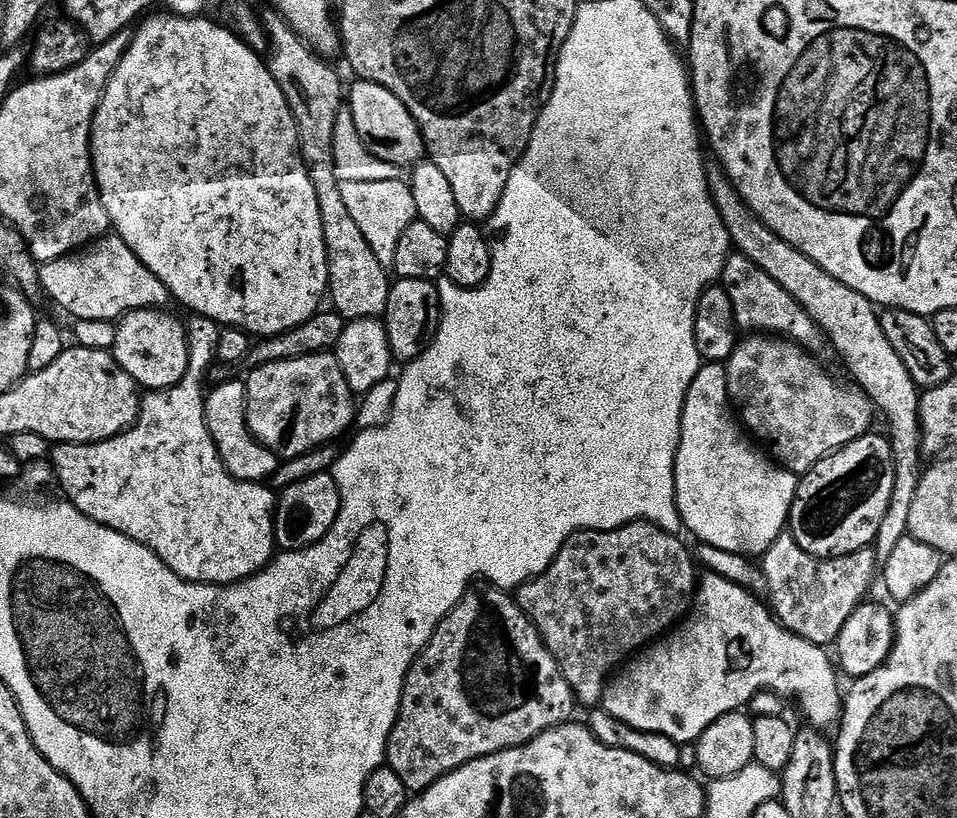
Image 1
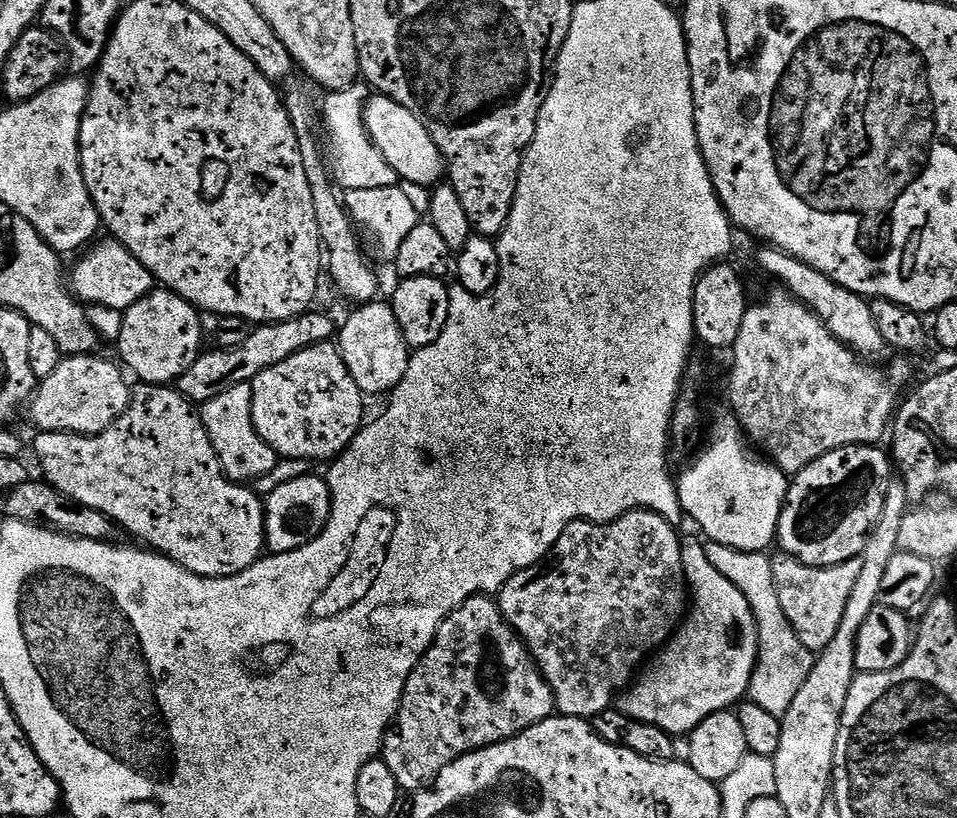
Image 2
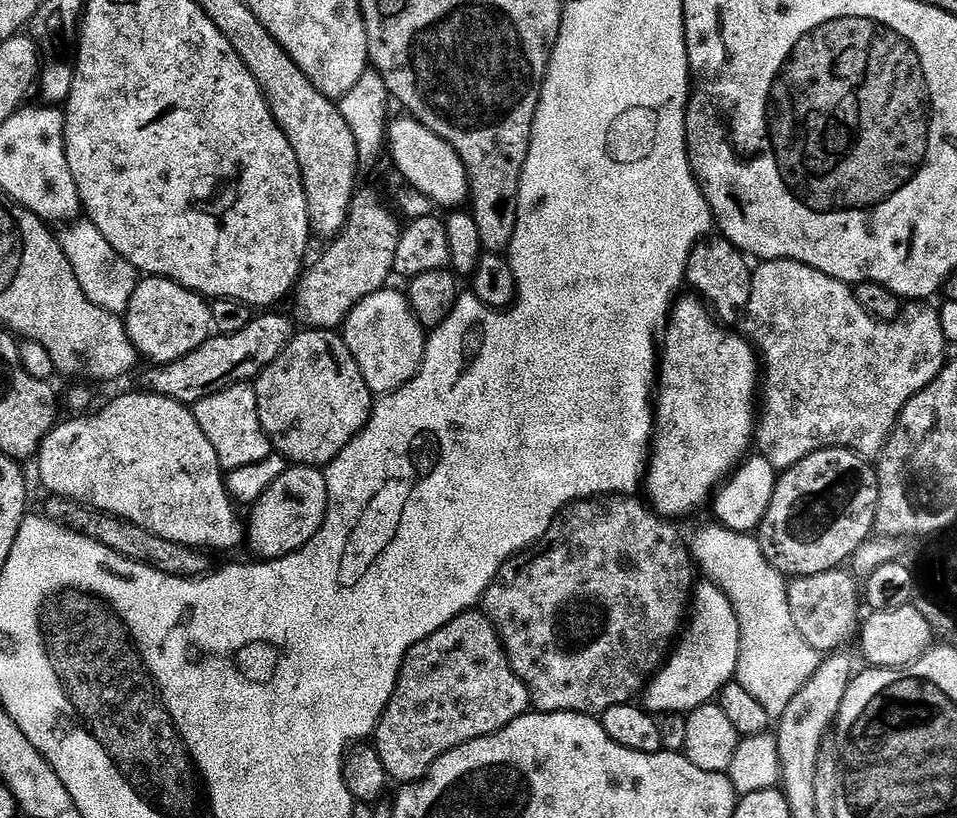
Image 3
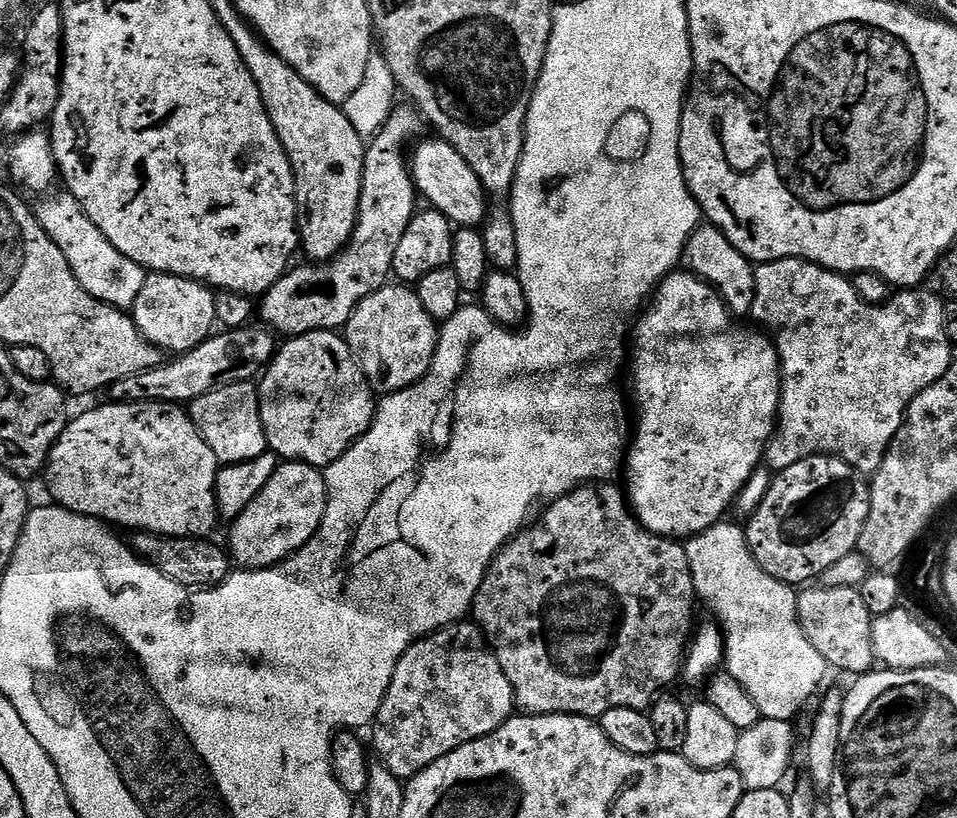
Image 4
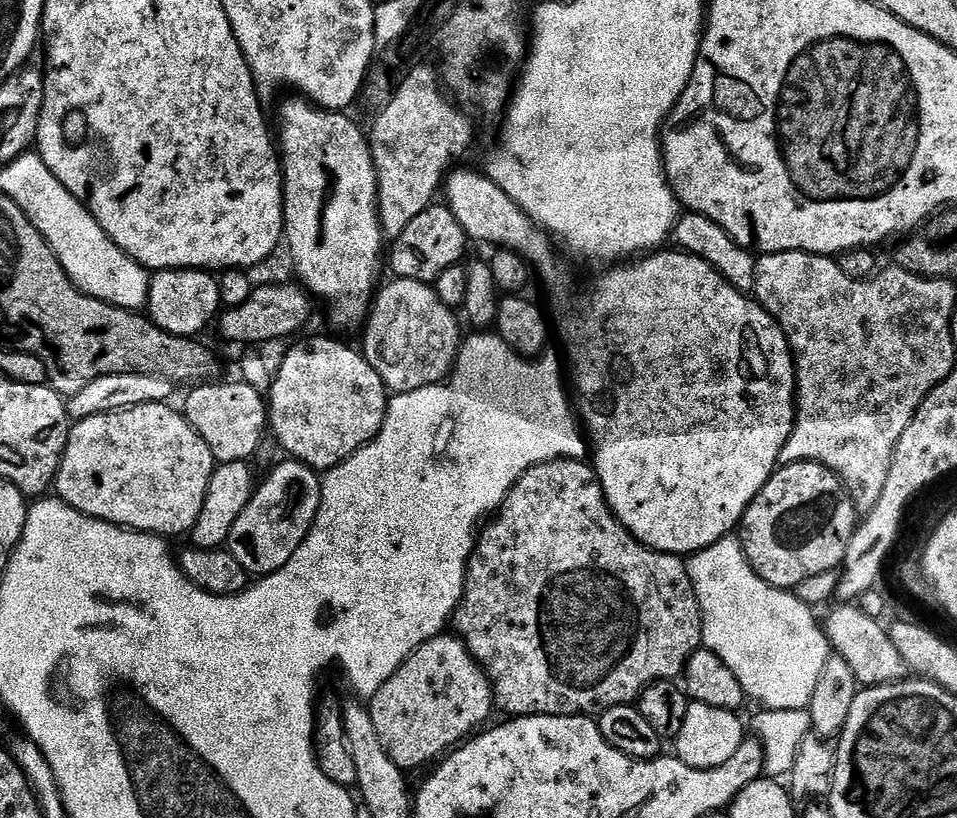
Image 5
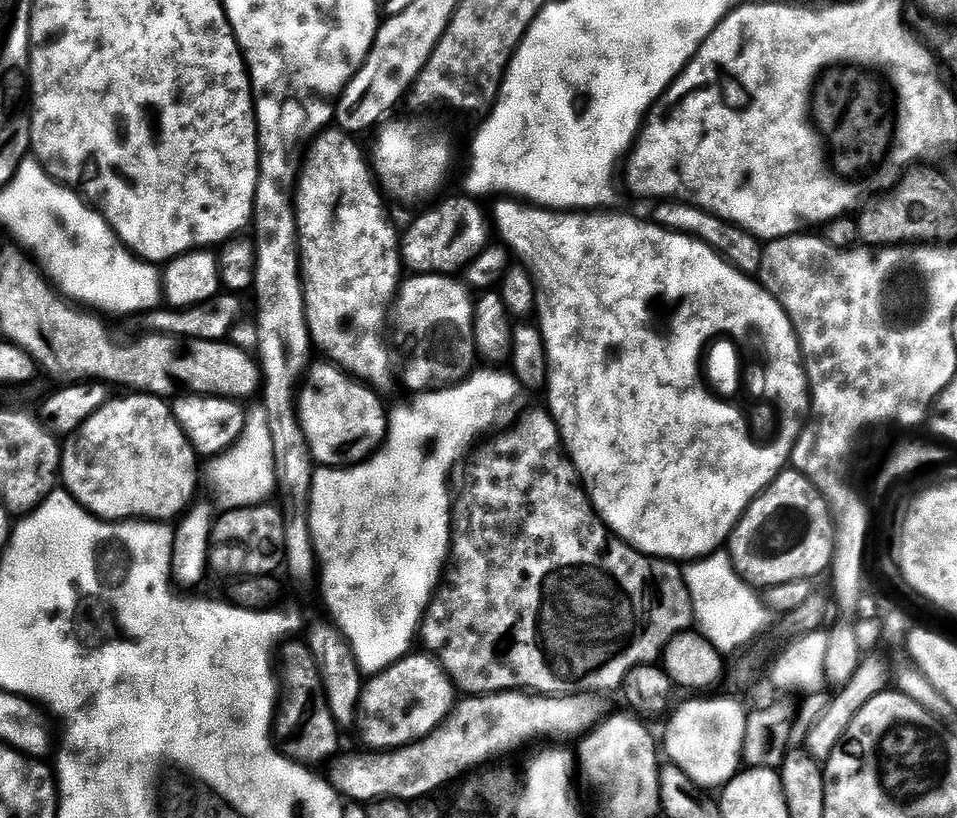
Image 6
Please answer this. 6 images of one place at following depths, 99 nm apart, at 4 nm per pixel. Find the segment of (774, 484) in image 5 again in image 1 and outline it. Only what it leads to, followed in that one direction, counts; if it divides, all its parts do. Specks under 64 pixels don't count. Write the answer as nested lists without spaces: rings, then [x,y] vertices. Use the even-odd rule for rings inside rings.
[[[869,434],[858,438],[854,442],[850,442],[845,448],[840,448],[832,453],[831,456],[825,456],[822,462],[815,464],[808,472],[803,473],[799,477],[797,486],[797,494],[794,498],[792,509],[789,512],[787,527],[790,534],[796,540],[798,546],[802,546],[802,550],[806,550],[806,554],[817,556],[819,560],[833,560],[839,556],[849,556],[863,548],[872,548],[876,543],[876,535],[878,534],[878,526],[882,526],[882,518],[886,518],[886,510],[890,506],[890,494],[894,494],[894,458],[892,457],[892,441],[887,435],[875,436]]]

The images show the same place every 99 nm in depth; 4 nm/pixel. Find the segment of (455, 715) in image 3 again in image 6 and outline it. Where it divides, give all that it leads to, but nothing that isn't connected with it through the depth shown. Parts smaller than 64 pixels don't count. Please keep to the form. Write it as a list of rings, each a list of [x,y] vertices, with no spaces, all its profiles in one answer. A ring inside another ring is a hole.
[[[409,654],[365,683],[360,699],[358,732],[370,749],[391,752],[426,738],[444,723],[458,703],[458,688],[450,673],[432,654]]]

